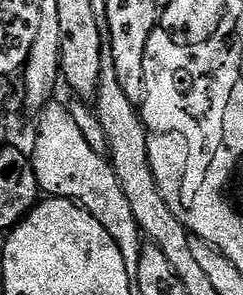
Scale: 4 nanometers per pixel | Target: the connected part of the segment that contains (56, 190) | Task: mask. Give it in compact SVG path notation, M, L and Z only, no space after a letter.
M46 102L39 115L41 117L37 139L34 149L31 149L38 188L46 196L73 200L84 206L88 213L95 215L95 219L102 223L115 239L127 264L127 271L130 275L135 275L141 258L143 234L115 175L112 162L104 154L90 147L64 102Z

